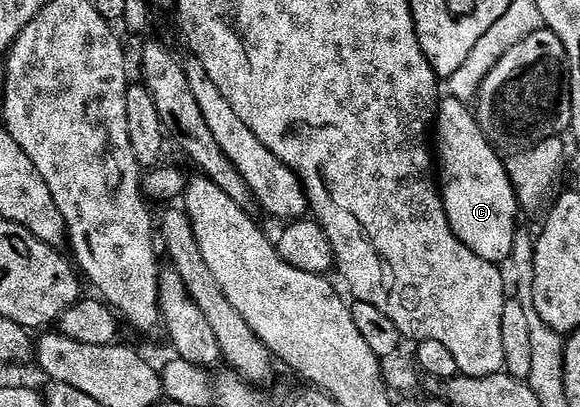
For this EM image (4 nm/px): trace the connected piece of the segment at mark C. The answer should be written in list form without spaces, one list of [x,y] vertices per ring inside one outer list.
[[[448,96],[438,101],[435,111],[435,170],[439,175],[439,193],[447,220],[457,239],[471,248],[475,256],[494,264],[504,264],[511,256],[515,244],[519,205],[506,163],[497,154],[500,154],[498,147],[479,128],[474,111],[466,103]]]

